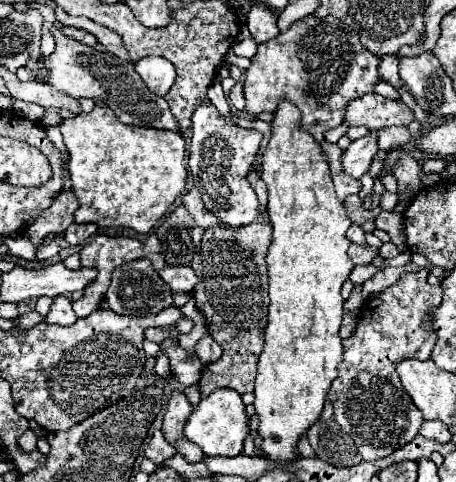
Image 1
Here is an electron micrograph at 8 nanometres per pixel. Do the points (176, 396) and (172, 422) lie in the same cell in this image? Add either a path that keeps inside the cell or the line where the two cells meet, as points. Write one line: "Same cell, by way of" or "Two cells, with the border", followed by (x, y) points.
Same cell, by way of (173, 410)

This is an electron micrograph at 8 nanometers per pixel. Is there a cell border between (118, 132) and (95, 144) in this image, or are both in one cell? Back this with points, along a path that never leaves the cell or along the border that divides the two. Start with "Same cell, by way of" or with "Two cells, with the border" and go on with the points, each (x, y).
Same cell, by way of (104, 136)

